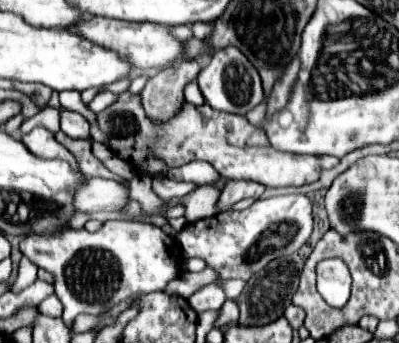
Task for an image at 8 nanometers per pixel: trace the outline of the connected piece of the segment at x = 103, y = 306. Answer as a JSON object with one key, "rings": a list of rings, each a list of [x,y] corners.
{"rings":[[[132,219],[106,221],[96,233],[62,229],[54,235],[28,235],[20,241],[20,251],[34,265],[54,275],[54,289],[64,305],[62,319],[68,327],[76,315],[102,315],[138,291],[164,291],[168,281],[180,273],[176,239],[156,225]]]}

